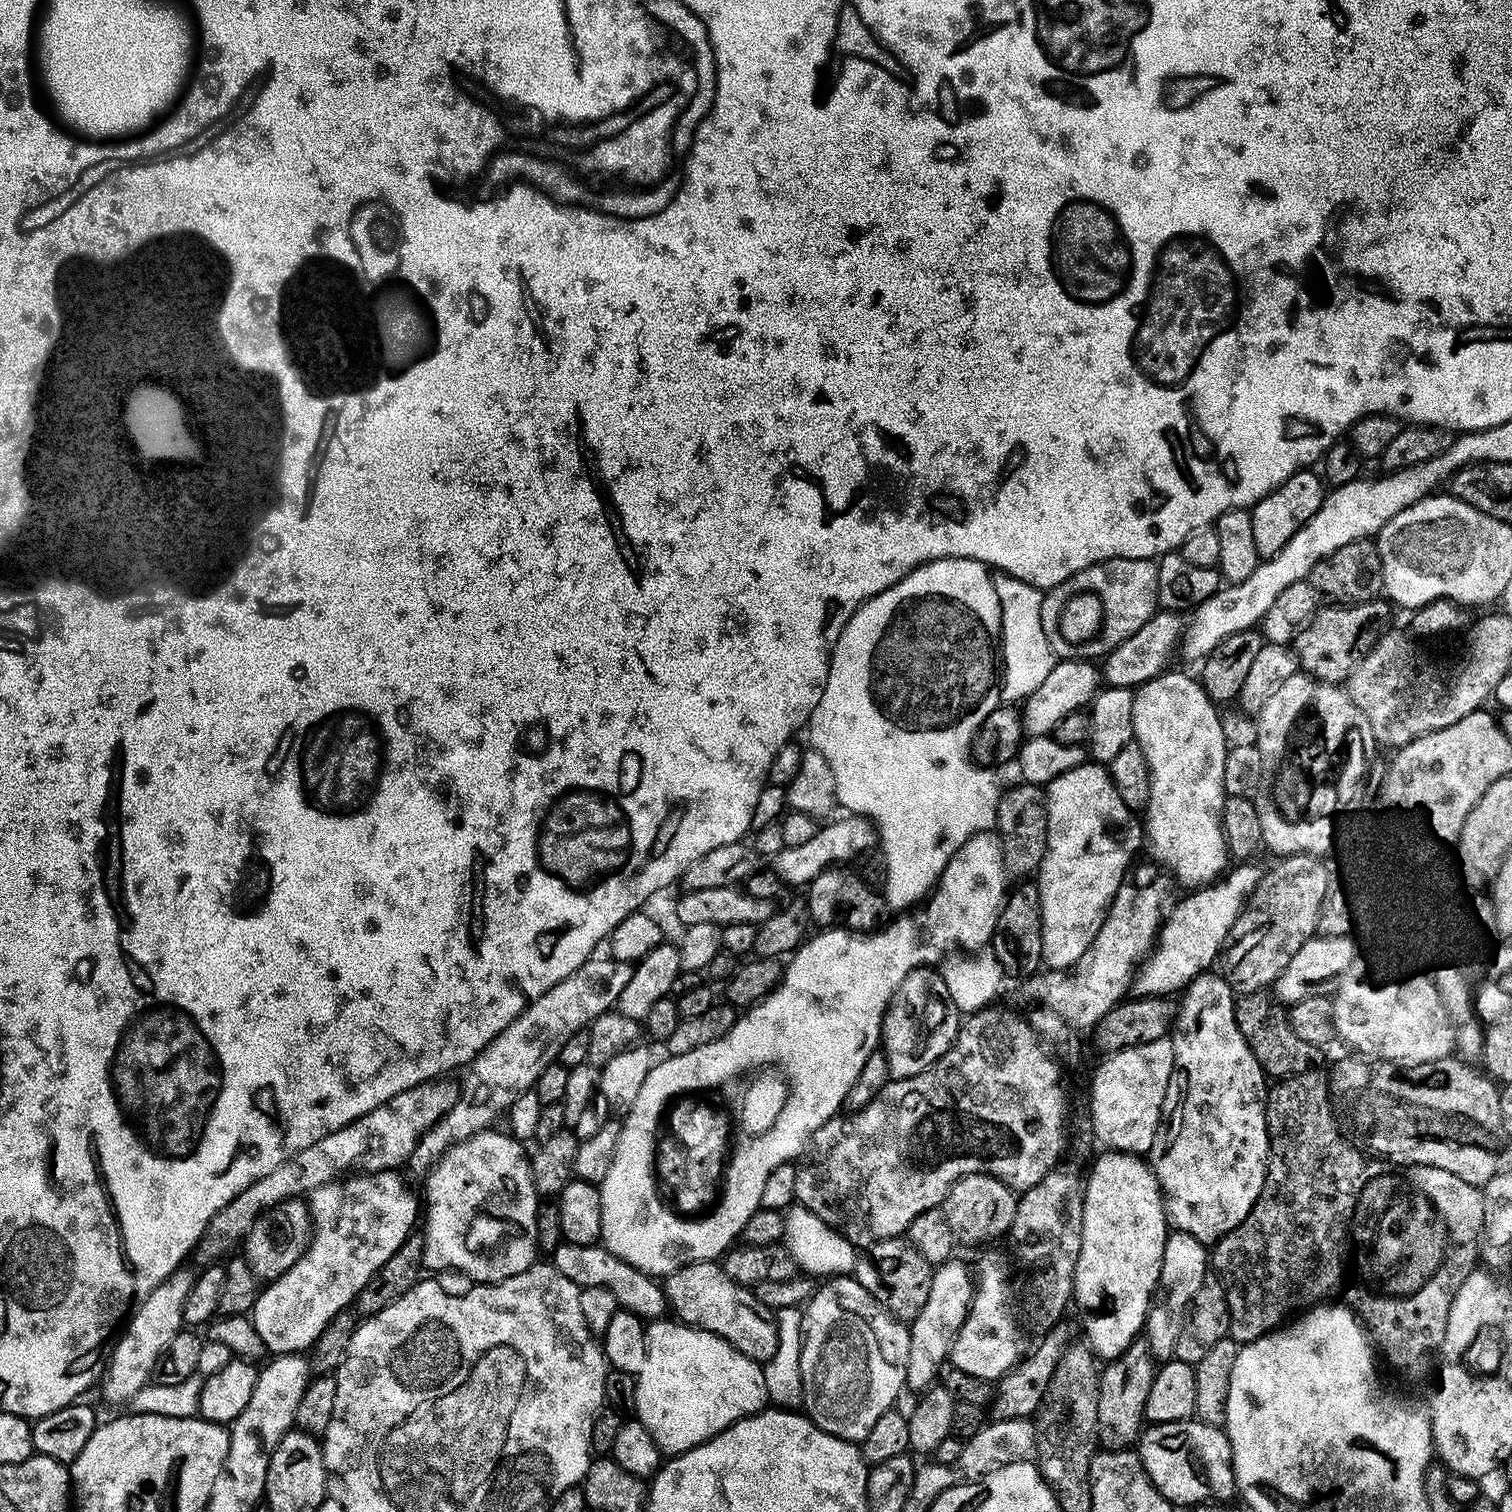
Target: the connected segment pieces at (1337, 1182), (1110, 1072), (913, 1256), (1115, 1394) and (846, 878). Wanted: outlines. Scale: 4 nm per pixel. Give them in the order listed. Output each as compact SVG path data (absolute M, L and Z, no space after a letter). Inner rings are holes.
M1323 1071L1303 1072L1273 1084L1276 1085L1273 1088L1271 1085L1267 1089L1264 1105L1268 1123L1268 1172L1264 1176L1260 1197L1254 1202L1250 1214L1246 1214L1244 1221L1215 1241L1210 1252L1211 1267L1213 1264L1217 1268L1213 1269L1218 1273L1226 1290L1226 1302L1230 1314L1228 1336L1240 1346L1258 1339L1266 1332L1273 1331L1277 1325L1287 1321L1293 1314L1299 1313L1305 1306L1336 1302L1339 1301L1339 1296L1345 1305L1351 1300L1354 1302L1360 1300L1360 1294L1354 1294L1354 1290L1350 1288L1378 1290L1380 1296L1384 1298L1388 1296L1386 1300L1392 1300L1390 1296L1394 1296L1392 1302L1404 1303L1404 1301L1415 1299L1415 1296L1424 1291L1427 1286L1408 1288L1406 1270L1410 1270L1410 1264L1416 1262L1416 1266L1424 1268L1422 1282L1432 1282L1426 1278L1435 1278L1440 1268L1447 1263L1451 1245L1481 1242L1482 1233L1486 1227L1484 1193L1477 1185L1462 1182L1458 1174L1450 1174L1450 1170L1442 1170L1434 1166L1413 1164L1401 1170L1397 1165L1389 1164L1387 1160L1373 1158L1352 1145L1336 1124L1336 1116L1332 1112L1332 1101L1328 1099L1328 1078ZM1368 1180L1398 1180L1402 1186L1406 1186L1406 1200L1410 1202L1410 1208L1416 1208L1420 1202L1428 1204L1432 1200L1438 1204L1438 1208L1428 1210L1434 1224L1432 1234L1440 1240L1438 1262L1434 1268L1432 1268L1432 1260L1424 1256L1426 1252L1398 1256L1400 1260L1392 1262L1392 1256L1390 1256L1392 1252L1380 1252L1380 1258L1376 1258L1378 1246L1374 1248L1372 1244L1364 1244L1362 1240L1358 1240L1356 1212L1368 1188ZM1398 1292L1406 1292L1408 1298L1396 1300Z
M1165 1038L1115 1053L1114 1059L1105 1059L1108 1061L1092 1080L1092 1124L1104 1146L1133 1154L1147 1153L1160 1125L1162 1102L1173 1070L1173 1055L1173 1041Z
M891 1236L876 1244L867 1245L868 1252L859 1257L854 1269L854 1279L875 1298L884 1311L901 1322L911 1322L922 1314L926 1298L930 1298L930 1286L934 1265L904 1236Z
M1137 1338L1100 1373L1097 1441L1105 1451L1125 1451L1139 1438L1144 1424L1146 1396L1155 1376L1155 1363L1145 1339Z
M848 866L825 868L818 878L807 885L806 903L808 915L813 925L821 929L846 928L849 932L865 934L879 929L885 923L886 901L879 891L876 892L860 876L855 876Z

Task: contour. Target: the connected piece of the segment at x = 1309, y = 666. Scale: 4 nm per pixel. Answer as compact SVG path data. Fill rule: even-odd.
M1380 598L1366 604L1341 606L1332 602L1327 606L1317 607L1311 620L1297 632L1294 641L1294 653L1299 671L1311 676L1314 680L1320 680L1323 684L1343 685L1346 673L1350 668L1350 661L1353 659L1352 651L1356 648L1356 639L1359 638L1360 631L1371 620L1386 615L1387 607L1389 608L1389 605ZM1348 659L1350 659L1349 664Z

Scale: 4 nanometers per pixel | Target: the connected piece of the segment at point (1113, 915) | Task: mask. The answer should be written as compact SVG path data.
M1152 862L1147 863L1137 863L1129 871L1126 882L1121 884L1120 889L1114 894L1112 905L1108 908L1108 914L1104 917L1094 942L1090 942L1086 954L1082 954L1082 958L1078 958L1076 964L1071 964L1069 968L1041 970L1023 981L1024 992L1032 999L1032 1002L1056 1010L1072 1028L1077 1030L1095 1029L1096 1025L1100 1023L1102 1014L1109 1012L1129 995L1132 978L1136 975L1145 957L1151 953L1156 938L1160 934L1160 925L1163 924L1166 913L1173 907L1173 877L1168 874L1156 876L1157 865Z

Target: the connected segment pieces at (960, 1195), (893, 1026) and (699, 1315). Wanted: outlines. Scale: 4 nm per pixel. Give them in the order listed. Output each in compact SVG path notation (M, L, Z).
M986 1174L964 1176L948 1191L942 1209L946 1222L953 1230L957 1245L984 1244L988 1239L996 1240L1000 1235L1011 1233L1016 1213L1017 1193L1005 1181Z
M925 966L915 968L902 982L896 996L888 1005L882 1029L882 1051L893 1080L914 1078L938 1062L960 1033L962 1014L946 990L946 982L939 971Z
M703 1260L687 1264L663 1277L662 1287L667 1307L679 1323L722 1338L734 1350L761 1366L779 1353L777 1313L764 1306L751 1287L734 1282L730 1274L726 1274L723 1263Z

